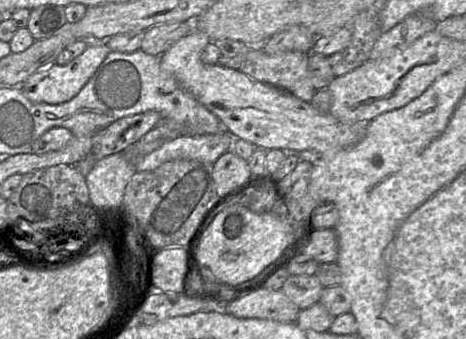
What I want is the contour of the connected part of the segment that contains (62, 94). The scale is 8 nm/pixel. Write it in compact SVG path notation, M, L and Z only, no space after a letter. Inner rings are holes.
M105 41L89 42L86 50L78 57L71 60L66 65L53 63L50 66L31 74L20 85L20 88L25 97L32 102L52 105L67 102L79 93L110 52L111 50Z

